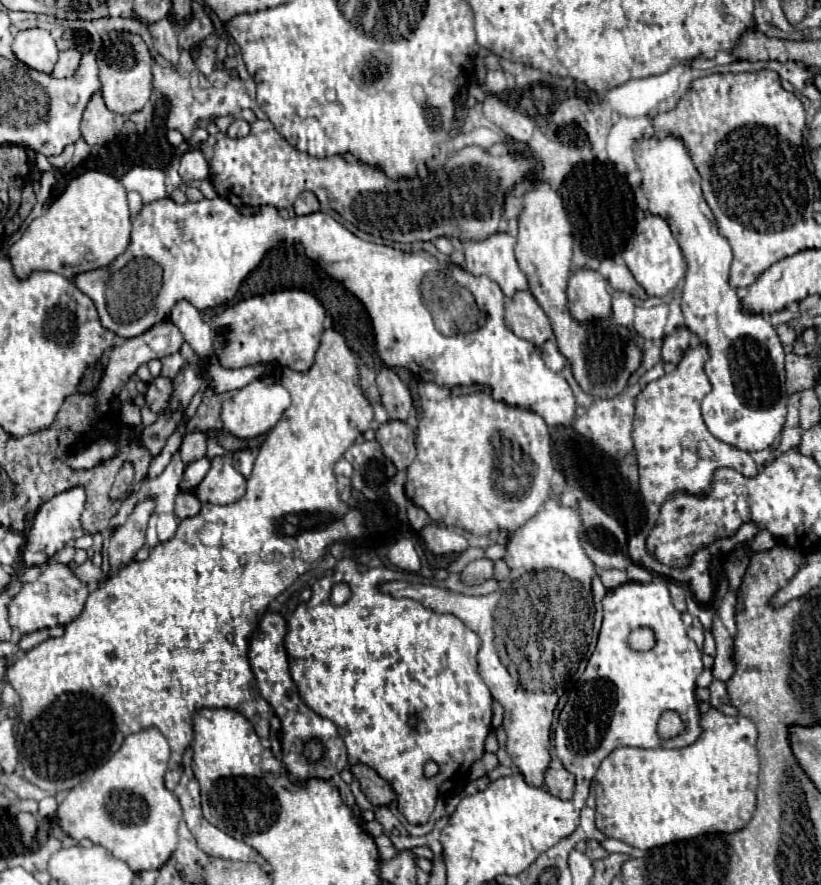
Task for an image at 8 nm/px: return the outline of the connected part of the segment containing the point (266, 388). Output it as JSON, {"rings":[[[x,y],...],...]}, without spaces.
{"rings":[[[255,379],[251,385],[239,389],[231,399],[223,401],[223,411],[221,411],[223,427],[225,431],[229,431],[231,435],[239,439],[253,439],[253,437],[265,435],[267,431],[271,431],[277,425],[287,405],[291,405],[291,399],[289,399],[287,389],[281,383]]]}

